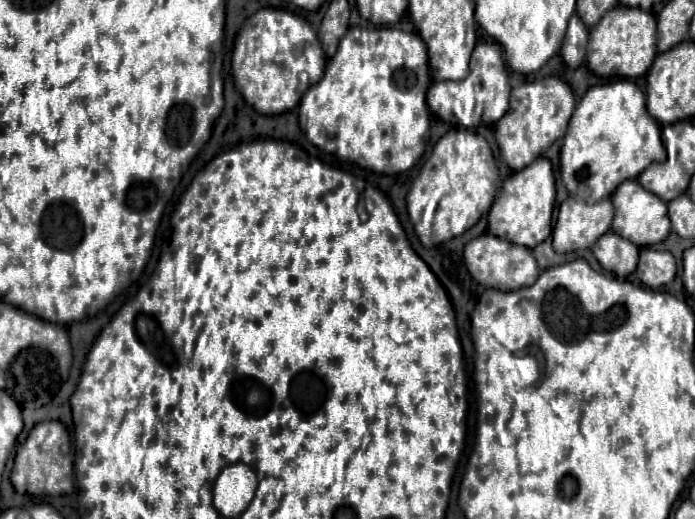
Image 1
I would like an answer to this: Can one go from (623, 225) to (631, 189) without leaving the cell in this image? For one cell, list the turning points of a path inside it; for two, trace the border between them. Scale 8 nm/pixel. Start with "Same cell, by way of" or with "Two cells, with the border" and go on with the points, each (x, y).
Same cell, by way of (628, 224), (624, 203)

